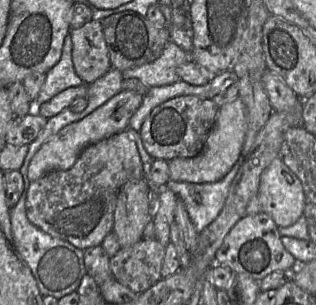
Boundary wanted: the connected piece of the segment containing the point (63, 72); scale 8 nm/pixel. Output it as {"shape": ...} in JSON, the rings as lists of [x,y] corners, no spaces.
{"shape":[[[67,34],[60,60],[46,73],[45,82],[34,102],[37,104],[45,103],[61,91],[82,84],[82,79],[74,70],[72,61],[72,40],[70,34]]]}

